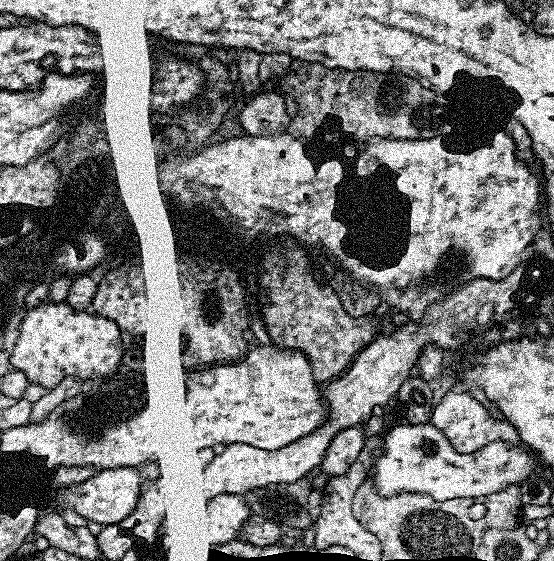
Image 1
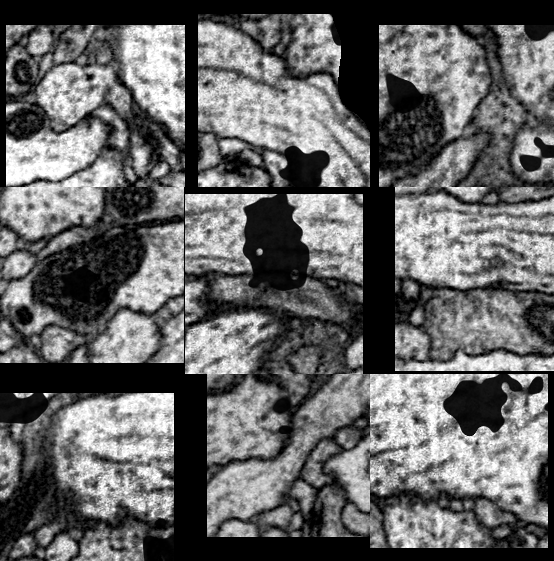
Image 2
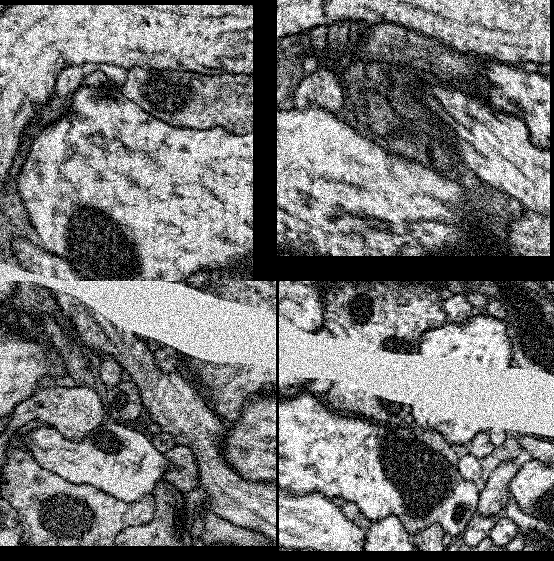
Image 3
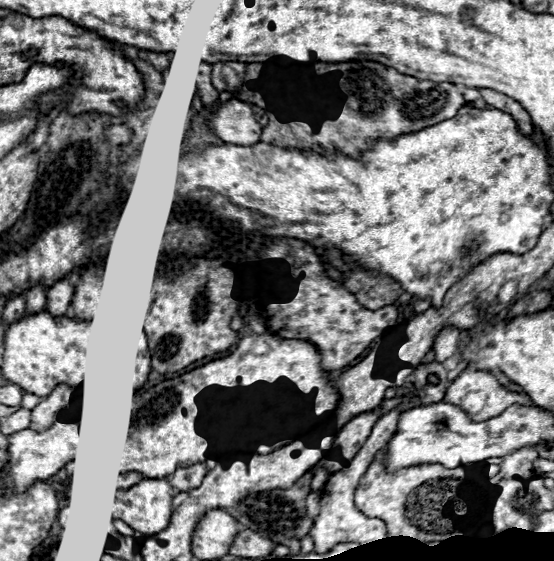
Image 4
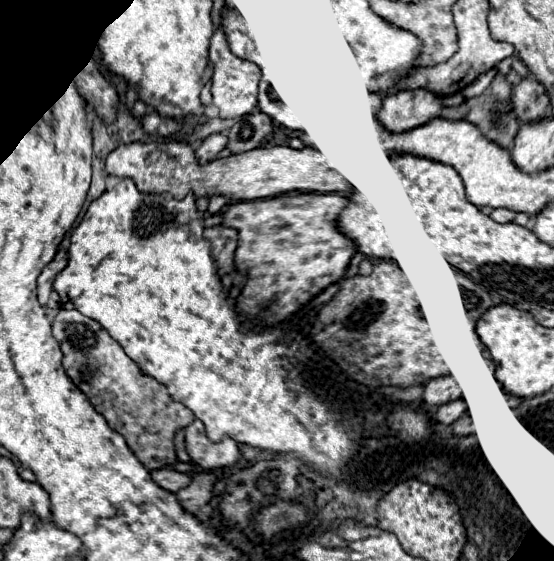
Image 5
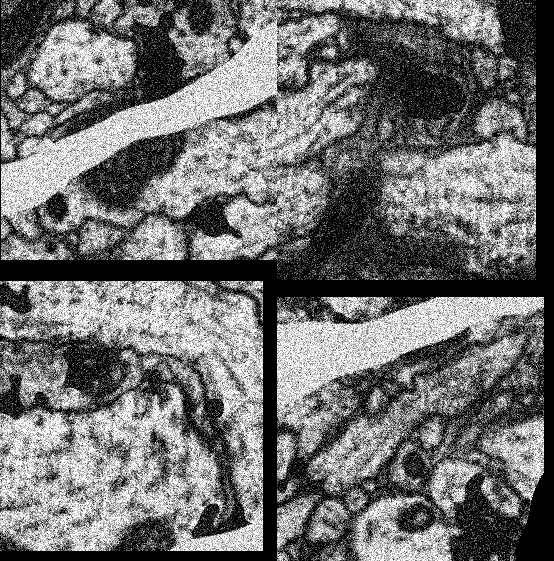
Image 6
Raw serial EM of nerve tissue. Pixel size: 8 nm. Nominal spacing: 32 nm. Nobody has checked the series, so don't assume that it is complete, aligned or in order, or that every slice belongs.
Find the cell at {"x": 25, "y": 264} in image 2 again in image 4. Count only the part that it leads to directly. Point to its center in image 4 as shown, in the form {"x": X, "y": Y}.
{"x": 18, "y": 421}

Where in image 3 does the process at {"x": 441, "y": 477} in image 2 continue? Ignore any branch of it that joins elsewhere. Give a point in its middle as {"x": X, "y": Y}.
{"x": 139, "y": 201}

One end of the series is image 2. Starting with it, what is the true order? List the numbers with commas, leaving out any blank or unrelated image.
2, 3, 6, 5, 1, 4

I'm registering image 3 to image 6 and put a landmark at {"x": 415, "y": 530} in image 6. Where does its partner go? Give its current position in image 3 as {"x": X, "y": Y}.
{"x": 103, "y": 451}

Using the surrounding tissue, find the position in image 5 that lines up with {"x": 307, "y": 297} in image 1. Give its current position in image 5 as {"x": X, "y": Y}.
{"x": 266, "y": 270}

